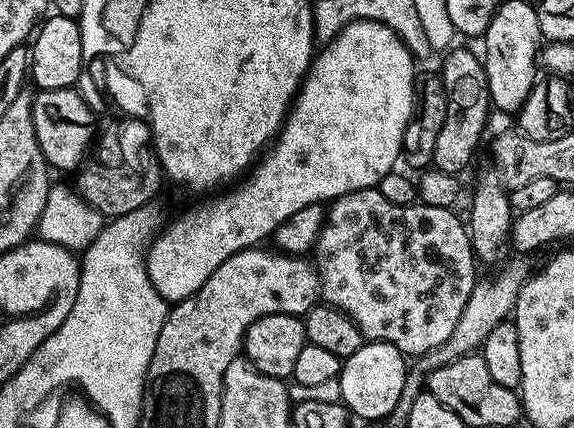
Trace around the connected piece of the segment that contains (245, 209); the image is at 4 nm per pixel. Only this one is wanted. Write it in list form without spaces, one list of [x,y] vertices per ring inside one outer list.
[[[375,20],[345,24],[335,40],[311,60],[306,79],[273,141],[274,149],[253,165],[239,188],[212,201],[210,208],[202,204],[188,209],[179,220],[171,219],[162,228],[145,255],[148,279],[154,277],[154,264],[170,264],[170,272],[162,272],[170,280],[162,280],[162,284],[170,284],[170,292],[182,292],[182,284],[186,284],[186,297],[196,294],[194,268],[198,264],[215,264],[219,268],[232,254],[261,245],[265,236],[273,237],[274,231],[292,214],[304,210],[304,206],[333,202],[349,192],[373,188],[385,175],[395,171],[394,163],[399,163],[402,154],[404,130],[414,112],[414,63],[415,57],[407,50],[406,43],[386,24]]]

